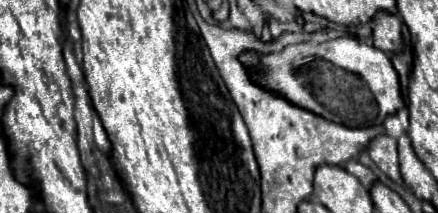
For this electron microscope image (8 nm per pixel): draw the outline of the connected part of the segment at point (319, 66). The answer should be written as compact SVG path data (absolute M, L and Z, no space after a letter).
M338 37L322 45L292 45L270 55L246 53L242 61L252 69L252 77L260 85L280 89L294 105L346 127L364 127L364 121L368 127L382 125L388 115L404 107L400 79L388 55L352 37Z

